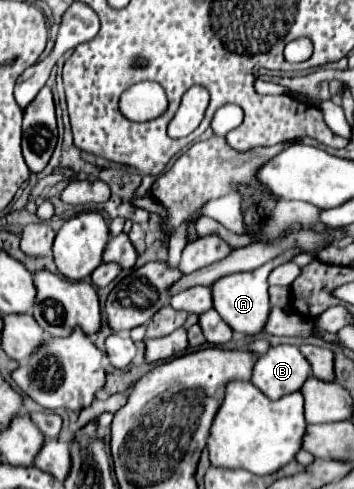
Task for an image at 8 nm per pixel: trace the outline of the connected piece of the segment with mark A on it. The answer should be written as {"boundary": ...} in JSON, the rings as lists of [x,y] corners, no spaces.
{"boundary":[[[292,247],[286,254],[278,256],[276,259],[269,261],[266,265],[254,269],[254,271],[246,271],[246,273],[238,273],[238,275],[230,275],[226,279],[218,279],[218,283],[212,285],[212,295],[214,295],[214,309],[220,313],[220,317],[242,337],[256,337],[264,331],[268,315],[270,315],[270,295],[268,295],[268,273],[284,263],[289,262],[294,256],[304,253],[298,247]]]}

